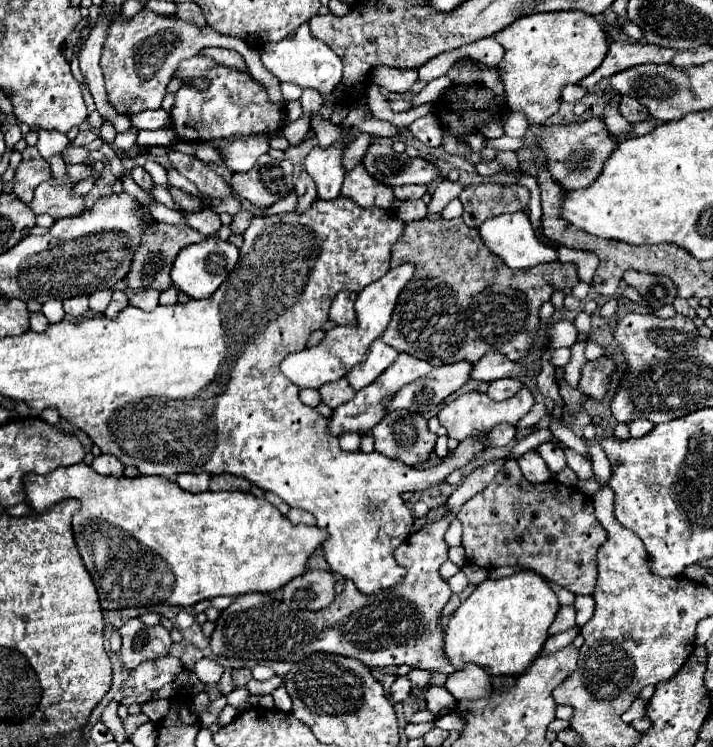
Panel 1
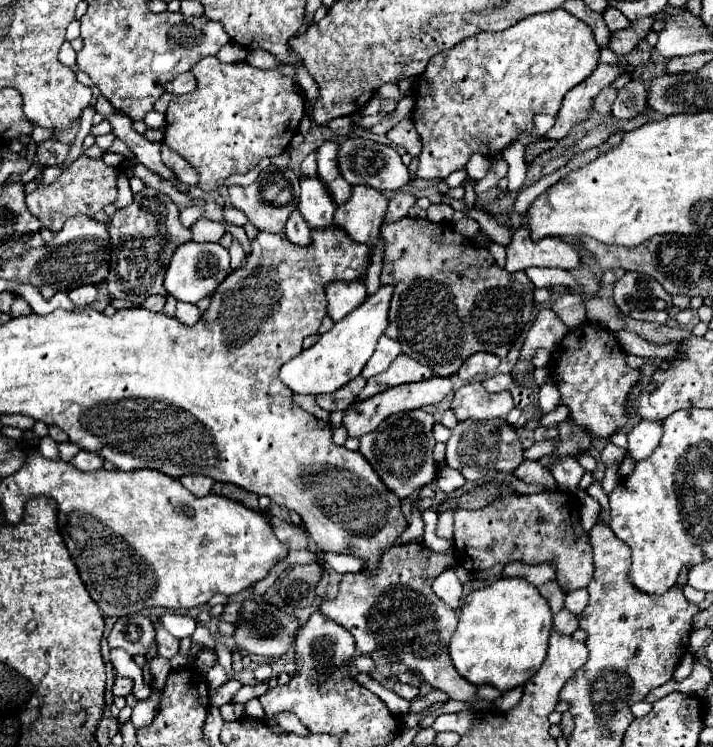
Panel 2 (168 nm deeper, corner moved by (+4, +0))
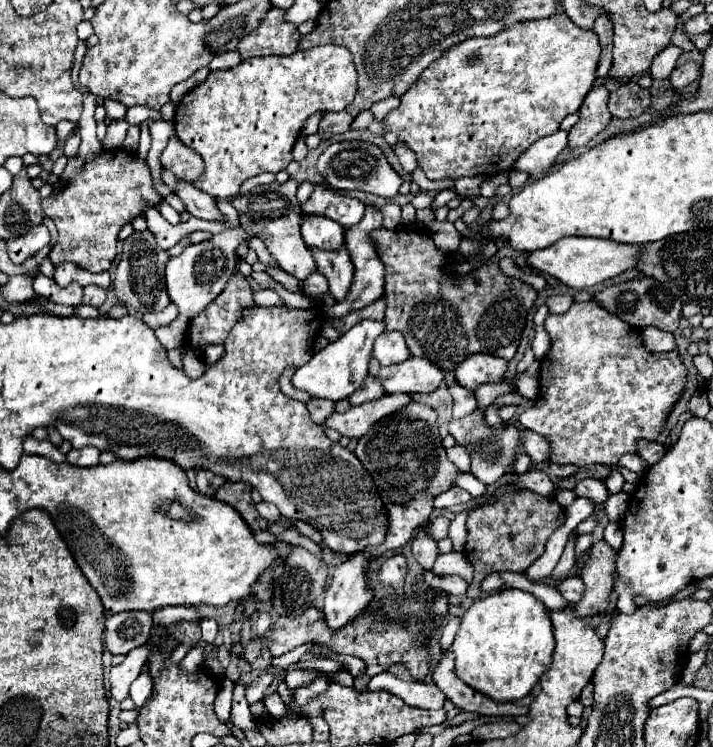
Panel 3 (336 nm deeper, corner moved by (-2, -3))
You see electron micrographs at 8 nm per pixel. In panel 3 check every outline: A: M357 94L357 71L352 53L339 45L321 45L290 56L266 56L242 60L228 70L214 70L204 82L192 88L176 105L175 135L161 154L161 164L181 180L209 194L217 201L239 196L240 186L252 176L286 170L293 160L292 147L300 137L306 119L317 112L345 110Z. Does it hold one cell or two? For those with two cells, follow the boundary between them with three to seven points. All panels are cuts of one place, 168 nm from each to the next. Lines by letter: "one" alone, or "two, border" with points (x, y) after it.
A: two, border (175, 134), (185, 145), (193, 149), (203, 161), (201, 173), (196, 180), (190, 182)

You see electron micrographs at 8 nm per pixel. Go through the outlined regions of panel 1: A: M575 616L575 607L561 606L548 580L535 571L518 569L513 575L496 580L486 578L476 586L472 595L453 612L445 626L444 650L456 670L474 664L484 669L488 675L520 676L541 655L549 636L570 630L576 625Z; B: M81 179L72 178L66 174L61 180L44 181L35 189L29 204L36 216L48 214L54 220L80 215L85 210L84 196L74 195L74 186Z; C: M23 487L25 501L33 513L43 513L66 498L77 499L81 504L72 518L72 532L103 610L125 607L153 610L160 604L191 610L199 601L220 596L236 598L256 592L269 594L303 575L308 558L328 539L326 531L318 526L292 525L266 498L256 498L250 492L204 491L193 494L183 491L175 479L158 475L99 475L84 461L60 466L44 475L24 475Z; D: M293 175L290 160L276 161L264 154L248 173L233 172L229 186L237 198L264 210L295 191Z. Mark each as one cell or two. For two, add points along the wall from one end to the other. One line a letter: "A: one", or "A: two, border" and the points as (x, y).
A: two, border (561, 606), (556, 611), (548, 628), (549, 635)
B: one
C: one
D: one

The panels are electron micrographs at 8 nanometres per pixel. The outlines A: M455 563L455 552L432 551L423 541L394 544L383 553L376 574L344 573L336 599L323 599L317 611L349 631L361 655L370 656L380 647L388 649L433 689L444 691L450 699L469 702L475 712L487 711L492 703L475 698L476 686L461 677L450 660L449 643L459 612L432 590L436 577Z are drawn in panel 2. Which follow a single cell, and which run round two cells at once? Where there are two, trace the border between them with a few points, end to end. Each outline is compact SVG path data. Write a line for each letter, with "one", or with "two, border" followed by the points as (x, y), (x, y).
A: one

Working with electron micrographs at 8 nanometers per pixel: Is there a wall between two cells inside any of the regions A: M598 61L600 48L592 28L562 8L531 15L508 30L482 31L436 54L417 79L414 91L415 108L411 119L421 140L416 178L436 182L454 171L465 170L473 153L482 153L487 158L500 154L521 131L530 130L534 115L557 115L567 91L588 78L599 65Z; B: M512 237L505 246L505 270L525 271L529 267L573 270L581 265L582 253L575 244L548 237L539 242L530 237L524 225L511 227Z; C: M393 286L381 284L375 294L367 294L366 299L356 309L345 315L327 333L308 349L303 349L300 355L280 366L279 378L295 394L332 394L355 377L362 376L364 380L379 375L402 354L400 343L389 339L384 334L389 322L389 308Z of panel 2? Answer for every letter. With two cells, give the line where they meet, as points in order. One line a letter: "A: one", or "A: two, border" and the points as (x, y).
A: one
B: one
C: two, border (383, 334), (377, 339), (373, 352), (360, 371), (361, 375)

